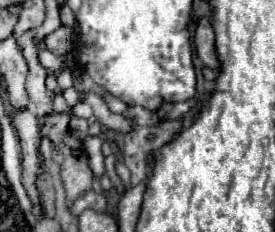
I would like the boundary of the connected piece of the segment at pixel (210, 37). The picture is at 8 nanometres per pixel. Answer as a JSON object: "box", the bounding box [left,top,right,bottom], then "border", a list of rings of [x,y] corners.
{"box":[194,19,218,71],"border":[[[200,19],[196,25],[196,33],[194,33],[194,45],[196,45],[196,55],[200,57],[200,61],[218,71],[218,59],[216,59],[216,51],[214,51],[214,29],[210,25],[210,19]]]}

